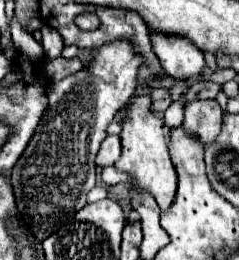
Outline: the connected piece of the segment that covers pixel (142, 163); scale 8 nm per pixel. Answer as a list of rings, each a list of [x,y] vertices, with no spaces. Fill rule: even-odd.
[[[136,96],[130,106],[128,112],[124,116],[122,122],[122,156],[120,160],[114,164],[116,170],[128,174],[128,190],[136,190],[136,192],[148,192],[154,196],[154,200],[158,202],[160,210],[166,212],[174,198],[176,198],[176,190],[178,190],[178,176],[176,176],[176,168],[170,160],[170,150],[168,150],[168,142],[170,142],[170,130],[164,126],[162,114],[152,114],[150,112],[150,98],[148,96]]]

